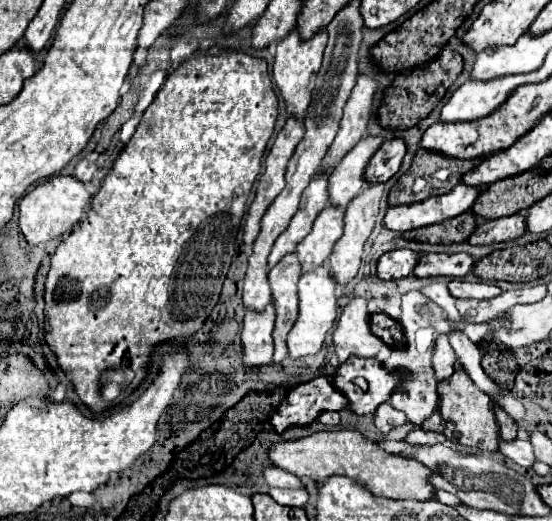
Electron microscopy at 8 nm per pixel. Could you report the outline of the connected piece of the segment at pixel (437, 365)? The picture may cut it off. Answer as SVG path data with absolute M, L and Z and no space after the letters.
M439 335L437 343L435 343L435 349L433 349L433 369L435 369L437 379L449 377L455 371L453 367L455 367L453 347L449 345L447 335Z

